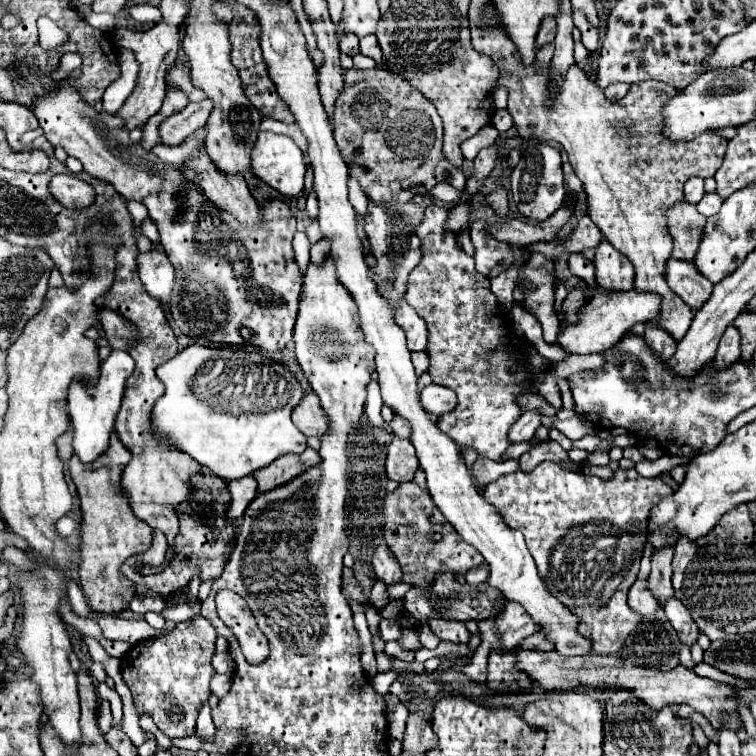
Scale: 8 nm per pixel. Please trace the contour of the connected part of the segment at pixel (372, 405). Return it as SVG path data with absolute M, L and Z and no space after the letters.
M370 381L366 387L366 405L364 405L364 415L372 427L386 427L386 421L380 415L382 409L382 399L380 399L380 389L376 381Z

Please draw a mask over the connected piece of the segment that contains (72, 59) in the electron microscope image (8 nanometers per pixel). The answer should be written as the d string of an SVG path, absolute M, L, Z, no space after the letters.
M65 53L60 59L58 69L54 71L54 73L50 73L50 75L52 75L54 81L61 81L65 79L71 71L80 68L81 63L81 57L77 53Z

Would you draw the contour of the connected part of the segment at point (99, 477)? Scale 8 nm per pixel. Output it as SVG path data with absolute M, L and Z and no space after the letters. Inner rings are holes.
M112 433L110 449L102 453L94 463L84 465L74 455L70 459L70 475L78 489L82 509L80 587L94 617L126 613L130 609L130 599L136 595L134 583L120 573L120 567L130 555L144 553L152 545L152 529L134 517L130 505L126 503L126 497L120 491L120 475L128 461L130 451L118 441L116 433Z

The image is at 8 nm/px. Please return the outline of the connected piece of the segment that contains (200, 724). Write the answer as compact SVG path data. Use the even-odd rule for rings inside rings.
M206 702L200 710L196 722L196 729L200 733L203 733L202 737L204 741L213 741L214 735L216 733L216 728L212 720L211 708L208 702Z

